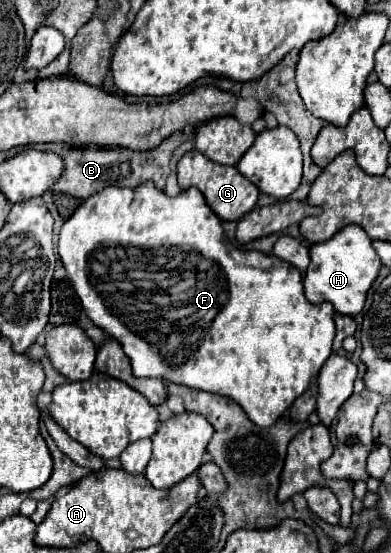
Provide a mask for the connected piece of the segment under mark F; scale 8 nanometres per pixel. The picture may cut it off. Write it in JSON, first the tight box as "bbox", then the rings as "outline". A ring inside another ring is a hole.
{"bbox":[59,181,335,427],"outline":[[[147,181],[135,189],[107,187],[107,191],[101,191],[99,195],[91,195],[63,223],[59,233],[59,257],[67,269],[69,281],[73,283],[87,317],[97,327],[101,327],[107,335],[115,337],[123,345],[123,349],[125,349],[125,337],[161,337],[161,345],[155,347],[155,351],[145,353],[139,365],[147,367],[159,355],[161,375],[155,375],[155,377],[161,377],[191,389],[201,389],[207,393],[229,397],[235,403],[239,403],[241,409],[247,413],[247,417],[259,427],[271,427],[285,413],[285,409],[291,407],[291,403],[309,387],[311,377],[319,373],[327,355],[331,355],[331,345],[335,337],[335,323],[333,323],[335,309],[331,307],[331,303],[319,303],[319,305],[309,303],[303,295],[301,273],[289,263],[285,263],[283,259],[277,259],[275,255],[267,255],[261,251],[241,251],[233,243],[229,243],[221,229],[219,217],[211,211],[211,207],[205,203],[203,193],[195,187],[181,191],[177,197],[169,197],[161,189],[157,189],[151,181]]]}

